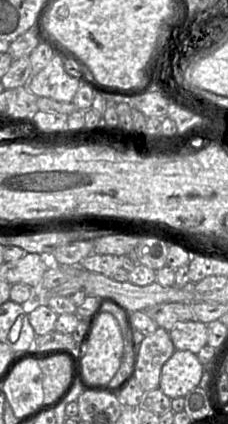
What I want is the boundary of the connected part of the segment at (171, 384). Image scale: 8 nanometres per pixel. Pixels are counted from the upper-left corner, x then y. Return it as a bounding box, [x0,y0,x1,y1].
[159,350,204,399]

